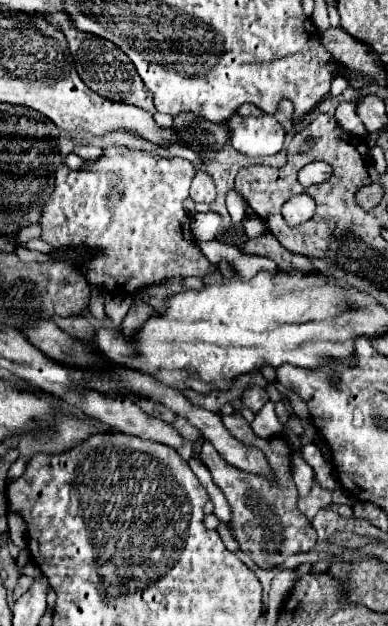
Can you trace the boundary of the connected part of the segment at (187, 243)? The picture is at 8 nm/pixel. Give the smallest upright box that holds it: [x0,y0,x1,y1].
[41,146,213,292]

